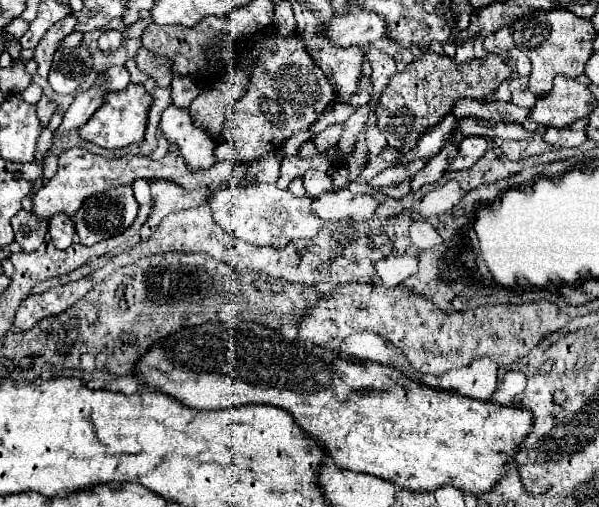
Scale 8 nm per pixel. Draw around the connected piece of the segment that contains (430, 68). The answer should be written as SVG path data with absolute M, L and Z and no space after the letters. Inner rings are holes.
M429 47L427 51L423 51L421 59L415 59L403 69L403 73L391 77L385 93L381 95L381 109L377 109L377 125L391 147L413 149L419 141L419 135L435 127L451 111L457 99L487 99L509 77L511 67L495 53L489 53L485 59L455 63L445 53L437 53Z

